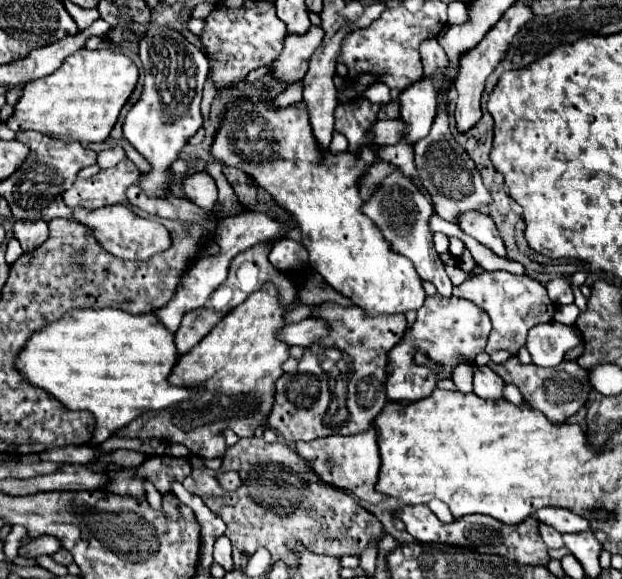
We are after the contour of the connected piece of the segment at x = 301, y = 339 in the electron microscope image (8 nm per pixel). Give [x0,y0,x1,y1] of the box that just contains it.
[277,319,329,347]

